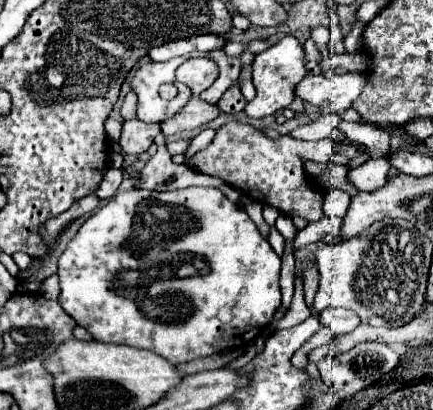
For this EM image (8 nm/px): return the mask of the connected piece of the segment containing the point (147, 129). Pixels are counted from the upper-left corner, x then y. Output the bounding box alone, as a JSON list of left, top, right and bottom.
[120,119,160,155]

